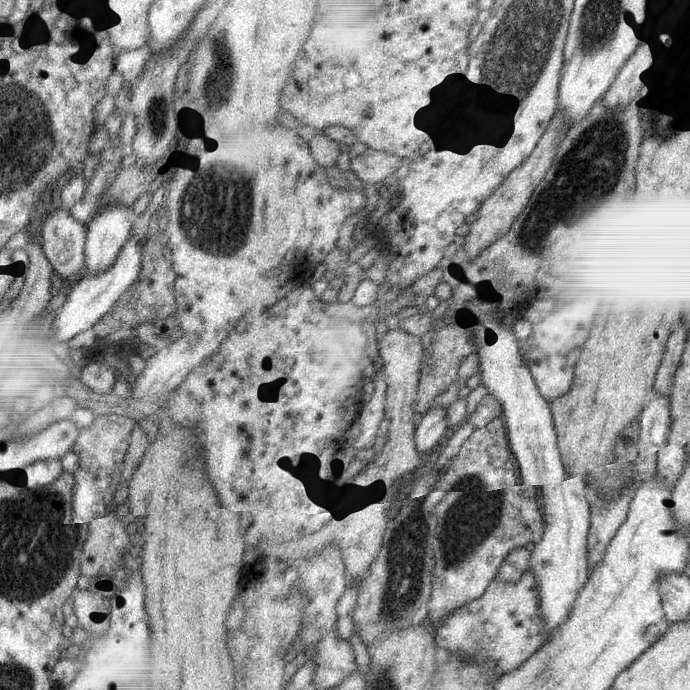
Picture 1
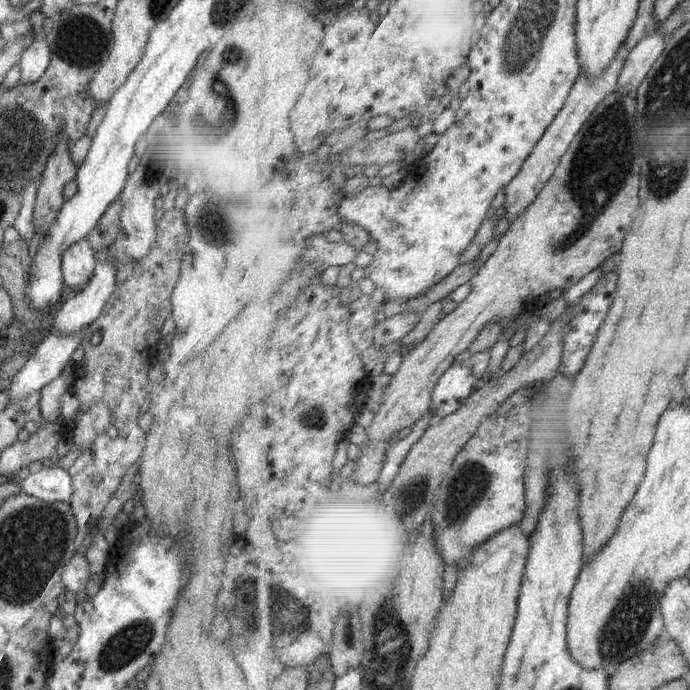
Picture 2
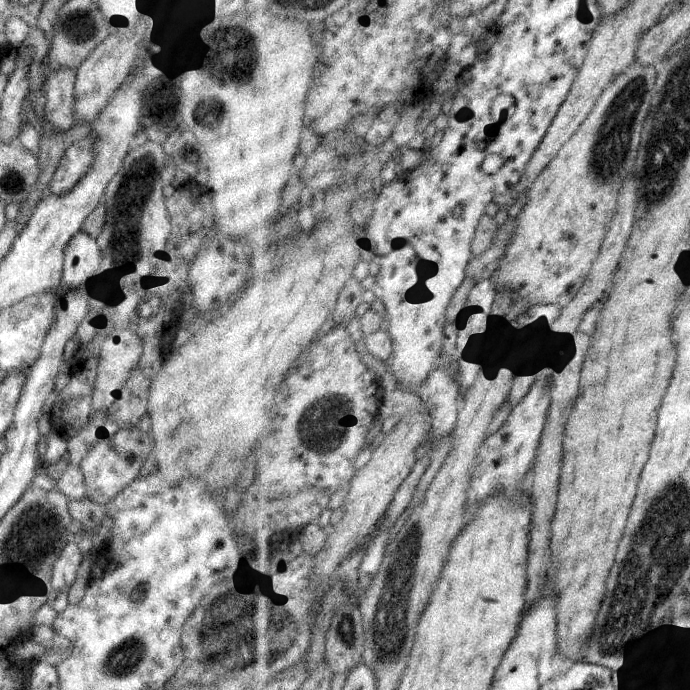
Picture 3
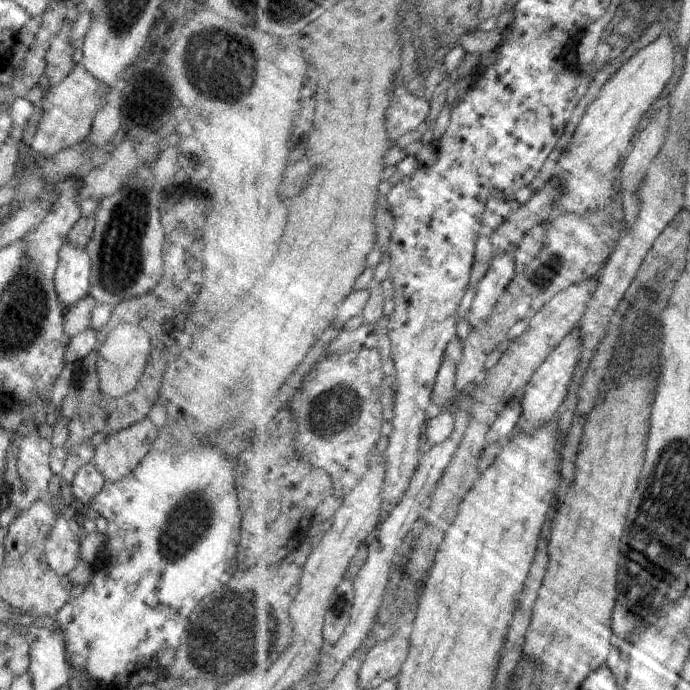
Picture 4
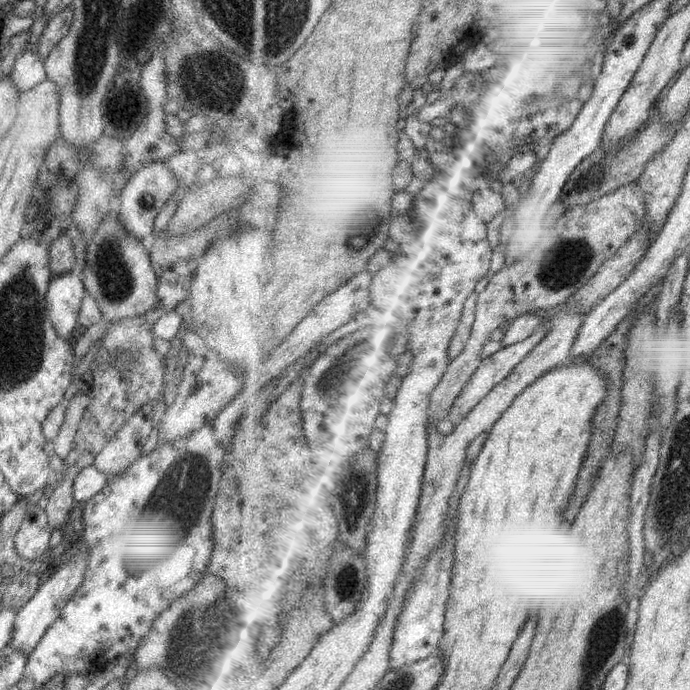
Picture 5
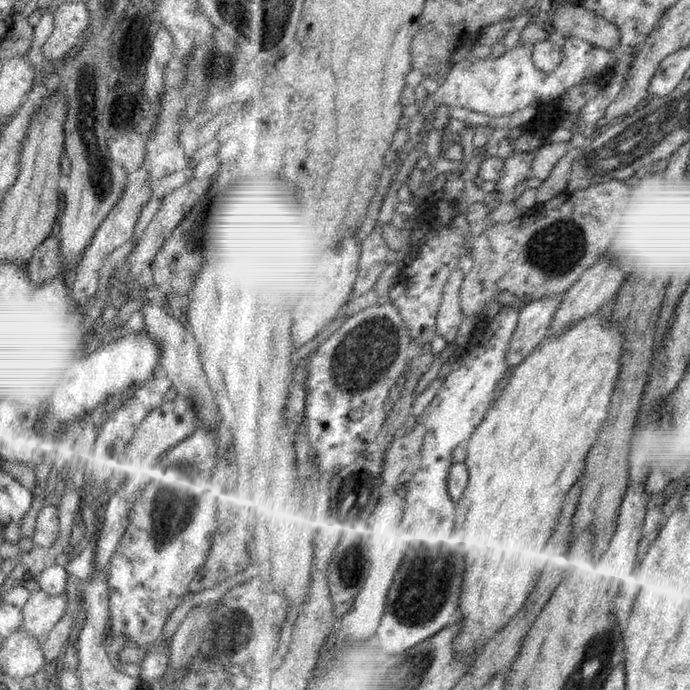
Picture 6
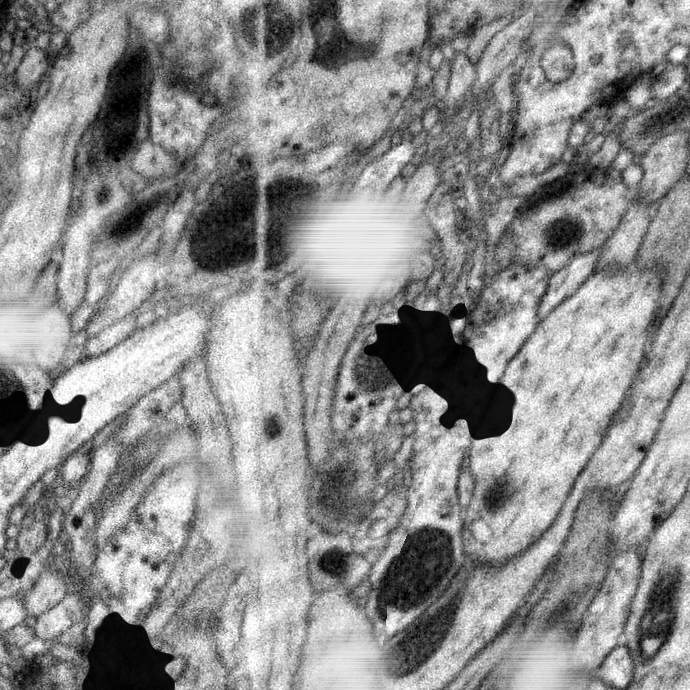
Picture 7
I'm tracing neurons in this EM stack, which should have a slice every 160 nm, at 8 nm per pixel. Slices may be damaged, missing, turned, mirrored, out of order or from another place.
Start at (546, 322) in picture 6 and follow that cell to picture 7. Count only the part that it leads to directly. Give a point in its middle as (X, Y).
(563, 285)

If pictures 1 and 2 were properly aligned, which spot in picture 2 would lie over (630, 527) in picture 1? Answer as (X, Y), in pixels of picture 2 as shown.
(624, 511)

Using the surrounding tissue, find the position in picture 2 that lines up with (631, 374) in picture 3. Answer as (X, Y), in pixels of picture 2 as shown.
(642, 363)

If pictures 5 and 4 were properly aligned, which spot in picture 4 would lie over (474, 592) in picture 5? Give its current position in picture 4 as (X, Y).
(457, 597)

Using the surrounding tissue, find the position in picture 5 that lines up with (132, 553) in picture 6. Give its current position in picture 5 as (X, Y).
(106, 554)

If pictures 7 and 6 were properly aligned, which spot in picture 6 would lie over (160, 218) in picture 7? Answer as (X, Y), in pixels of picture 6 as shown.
(156, 208)

